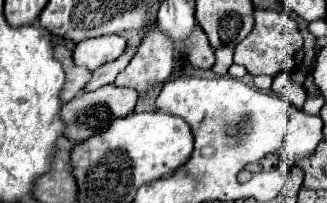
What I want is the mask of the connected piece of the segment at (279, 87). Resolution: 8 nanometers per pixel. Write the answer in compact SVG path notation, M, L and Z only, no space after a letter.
M281 72L281 74L277 74L273 78L270 93L275 94L275 96L281 96L285 102L293 104L295 108L301 108L307 98L303 86L295 84L287 72Z

